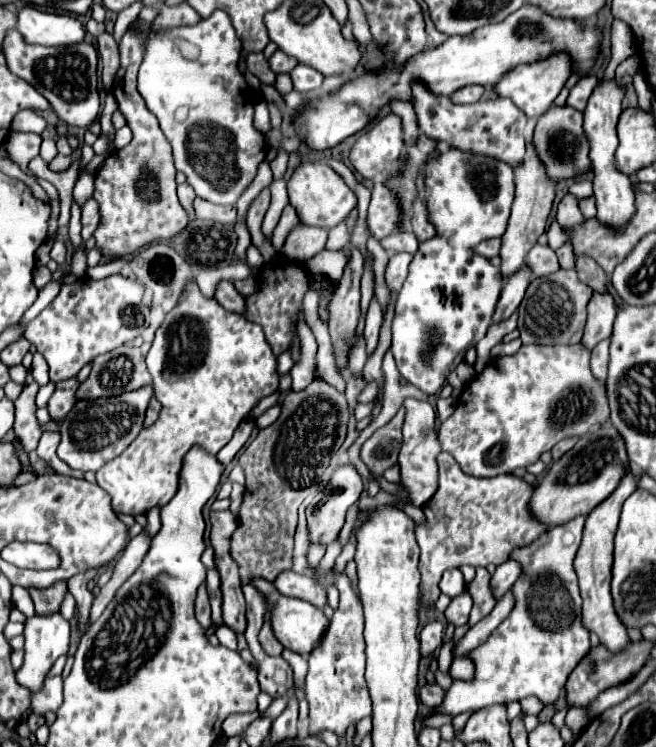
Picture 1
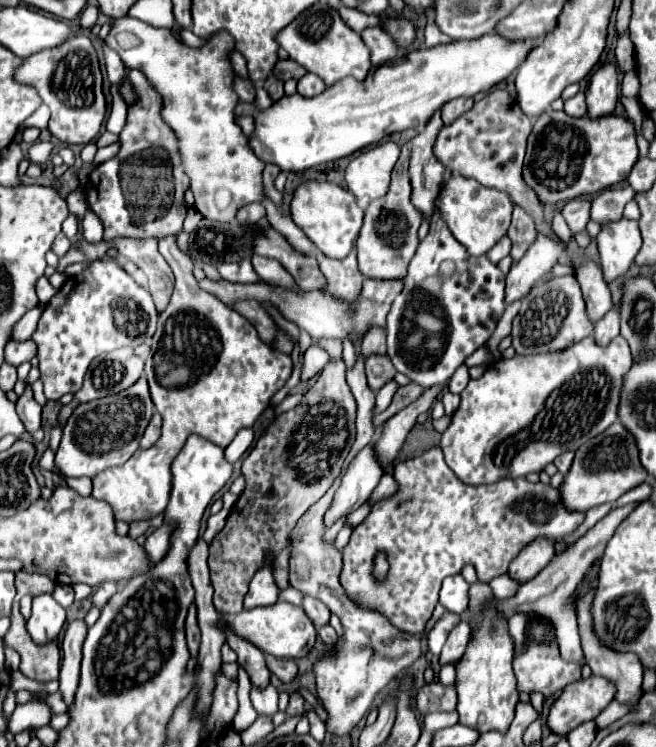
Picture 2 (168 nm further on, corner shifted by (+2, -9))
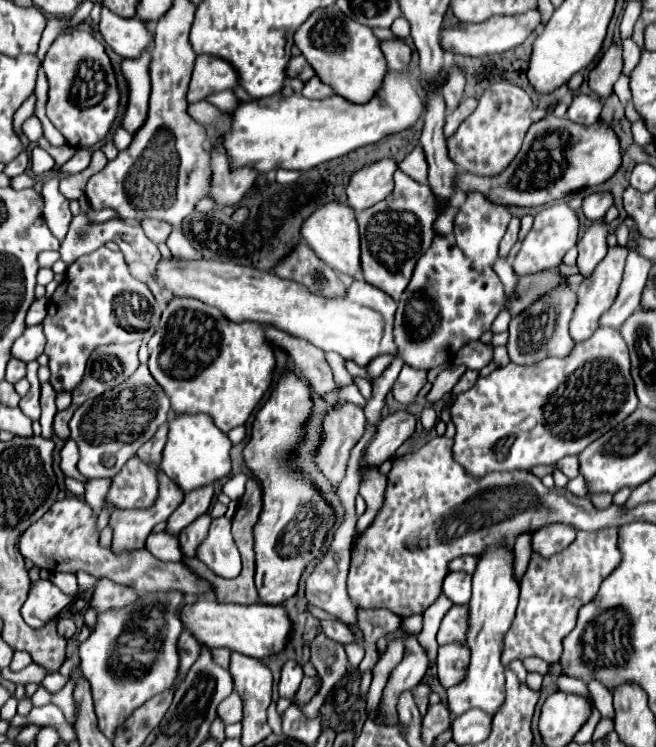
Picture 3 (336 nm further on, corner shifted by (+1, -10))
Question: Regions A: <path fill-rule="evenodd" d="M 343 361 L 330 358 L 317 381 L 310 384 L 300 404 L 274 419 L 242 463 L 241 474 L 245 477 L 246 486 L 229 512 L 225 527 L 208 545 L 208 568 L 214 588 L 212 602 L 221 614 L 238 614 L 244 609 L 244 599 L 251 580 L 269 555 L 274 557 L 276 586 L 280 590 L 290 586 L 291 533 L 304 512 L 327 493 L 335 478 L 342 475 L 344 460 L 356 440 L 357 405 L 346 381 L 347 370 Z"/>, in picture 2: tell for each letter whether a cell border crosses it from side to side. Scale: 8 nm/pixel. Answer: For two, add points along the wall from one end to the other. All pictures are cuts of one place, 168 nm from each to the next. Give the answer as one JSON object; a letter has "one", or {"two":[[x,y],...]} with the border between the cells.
{"A":"one"}

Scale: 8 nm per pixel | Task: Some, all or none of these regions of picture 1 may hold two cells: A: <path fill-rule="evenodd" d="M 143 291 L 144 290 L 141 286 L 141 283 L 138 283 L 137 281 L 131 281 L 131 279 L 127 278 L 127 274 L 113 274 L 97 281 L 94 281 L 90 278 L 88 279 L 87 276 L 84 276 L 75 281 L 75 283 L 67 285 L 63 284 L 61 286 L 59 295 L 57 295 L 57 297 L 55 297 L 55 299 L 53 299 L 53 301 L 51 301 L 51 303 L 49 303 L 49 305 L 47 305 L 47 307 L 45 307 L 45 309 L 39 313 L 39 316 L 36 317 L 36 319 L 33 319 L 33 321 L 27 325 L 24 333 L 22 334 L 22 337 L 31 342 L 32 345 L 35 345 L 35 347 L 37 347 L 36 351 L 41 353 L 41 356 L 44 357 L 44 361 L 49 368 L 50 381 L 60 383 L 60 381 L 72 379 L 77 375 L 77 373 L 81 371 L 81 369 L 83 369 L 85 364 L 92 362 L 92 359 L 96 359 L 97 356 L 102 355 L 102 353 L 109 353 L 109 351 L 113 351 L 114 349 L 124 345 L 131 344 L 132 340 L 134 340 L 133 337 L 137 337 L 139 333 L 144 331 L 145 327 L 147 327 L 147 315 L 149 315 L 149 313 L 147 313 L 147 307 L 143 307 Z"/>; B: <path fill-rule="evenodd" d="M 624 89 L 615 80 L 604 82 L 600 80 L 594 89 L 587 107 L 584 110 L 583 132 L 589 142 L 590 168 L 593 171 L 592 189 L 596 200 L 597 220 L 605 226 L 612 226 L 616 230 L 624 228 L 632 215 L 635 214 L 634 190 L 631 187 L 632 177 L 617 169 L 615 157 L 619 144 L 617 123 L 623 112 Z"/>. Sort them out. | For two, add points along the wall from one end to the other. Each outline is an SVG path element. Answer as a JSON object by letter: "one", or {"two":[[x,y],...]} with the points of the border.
{"A":"one","B":"one"}

